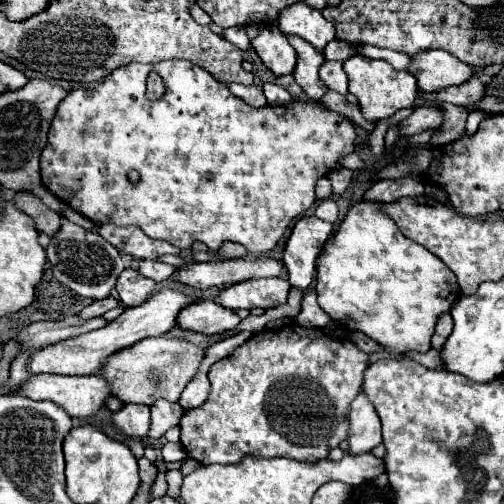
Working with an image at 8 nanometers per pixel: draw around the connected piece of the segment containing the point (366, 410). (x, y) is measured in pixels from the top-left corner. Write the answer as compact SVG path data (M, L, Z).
M360 392L350 408L350 438L348 438L350 452L366 454L380 442L382 442L380 418L372 402L366 398L366 394Z

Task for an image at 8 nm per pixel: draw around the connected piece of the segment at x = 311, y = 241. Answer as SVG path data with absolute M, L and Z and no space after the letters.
M302 216L292 230L286 248L284 264L290 274L290 284L296 288L308 288L314 278L316 258L320 256L324 242L334 232L334 226L316 216Z

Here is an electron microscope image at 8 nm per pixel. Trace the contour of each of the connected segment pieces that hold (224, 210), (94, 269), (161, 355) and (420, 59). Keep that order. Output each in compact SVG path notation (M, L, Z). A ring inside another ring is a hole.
M166 60L160 64L140 64L130 62L122 68L116 68L108 78L102 82L96 82L88 88L78 88L68 92L68 96L58 104L56 116L52 120L50 132L48 132L48 144L42 150L40 156L40 172L42 172L42 184L64 204L68 204L72 210L80 212L94 224L116 224L116 226L138 226L142 228L150 238L166 240L180 250L188 250L194 242L204 242L210 250L218 250L226 240L240 242L250 254L260 256L270 252L278 240L284 236L284 230L290 226L292 220L296 220L300 214L304 214L316 200L314 186L316 180L338 170L344 156L354 152L354 140L356 140L356 128L354 122L342 114L330 112L328 108L312 102L312 100L292 100L288 106L262 106L254 108L234 96L226 84L214 80L204 68L184 62L184 60ZM150 72L158 72L164 80L164 96L160 100L148 100L146 98L146 78Z
M62 220L62 226L56 232L56 236L52 236L46 254L52 264L54 278L68 286L74 294L92 300L108 298L116 284L116 278L126 268L120 252L112 244L108 244L100 234L88 232L82 226L76 226L68 220Z
M172 336L146 338L108 356L104 360L104 366L100 368L100 376L108 382L112 396L116 396L122 404L136 402L152 406L160 398L168 402L178 402L182 390L194 378L202 358L204 350L192 342Z
M444 50L418 52L410 58L406 70L416 76L418 86L424 92L438 92L448 86L458 86L474 74L468 64L456 60L456 56Z

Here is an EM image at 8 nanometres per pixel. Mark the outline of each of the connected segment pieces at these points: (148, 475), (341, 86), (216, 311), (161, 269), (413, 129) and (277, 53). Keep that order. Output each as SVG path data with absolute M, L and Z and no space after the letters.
M145 457L138 459L139 476L143 483L152 486L155 482L158 470L156 466Z
M326 60L320 66L320 80L330 88L340 92L342 96L348 94L348 80L346 80L346 72L342 68L342 62L330 62Z
M198 300L184 308L176 318L178 328L200 334L220 334L240 324L240 316L214 300Z
M140 260L138 264L138 272L154 282L162 282L162 280L168 280L174 272L174 266L170 264L164 264L164 262L152 262L152 260Z
M428 104L428 106L420 106L414 110L414 114L410 118L406 118L400 126L400 130L404 132L404 136L412 136L424 130L436 130L442 126L444 114L440 106Z
M264 28L264 32L252 40L252 48L272 74L280 76L290 74L294 70L296 52L278 28Z

